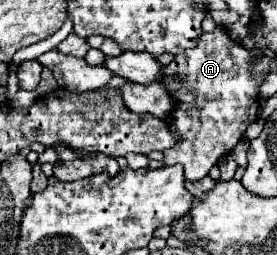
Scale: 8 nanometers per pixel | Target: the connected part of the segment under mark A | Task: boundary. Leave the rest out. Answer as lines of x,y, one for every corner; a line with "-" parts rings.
217,26
213,32
203,32
195,48
177,54
173,62
163,68
163,82
179,102
167,124
181,138
179,144
163,152
165,166
183,164
187,180
201,180
213,164
245,138
245,130
259,116
257,82
251,78
247,62
249,52
243,44
231,40
229,34

